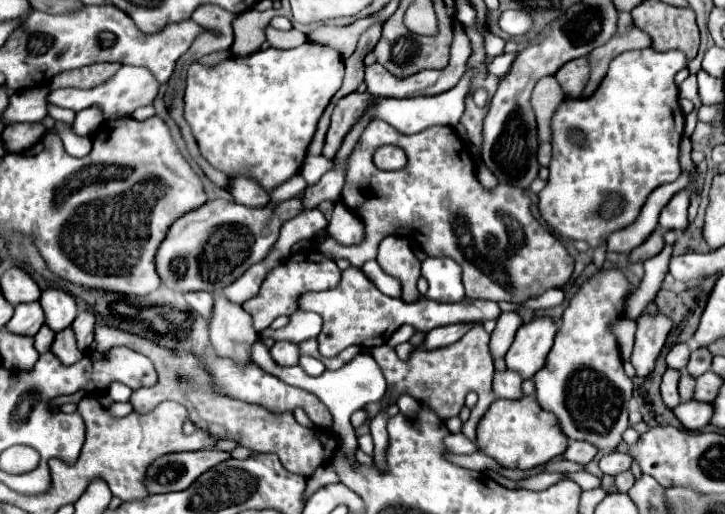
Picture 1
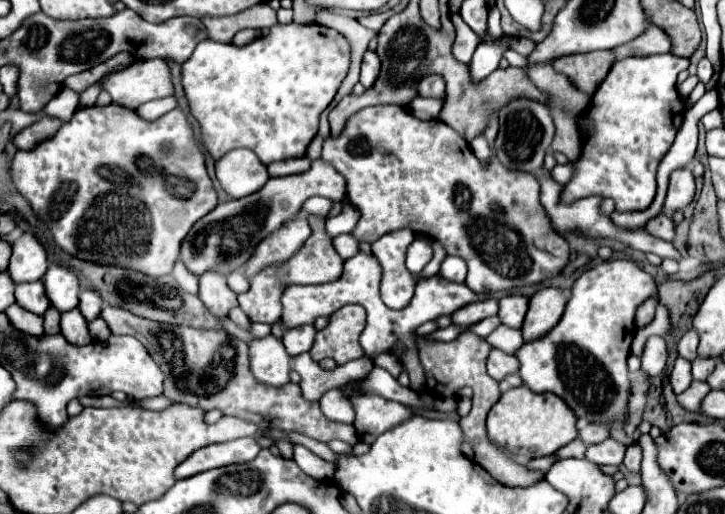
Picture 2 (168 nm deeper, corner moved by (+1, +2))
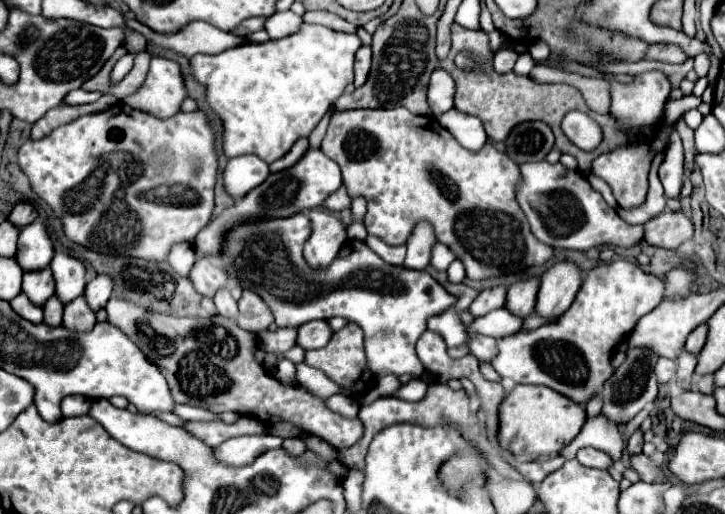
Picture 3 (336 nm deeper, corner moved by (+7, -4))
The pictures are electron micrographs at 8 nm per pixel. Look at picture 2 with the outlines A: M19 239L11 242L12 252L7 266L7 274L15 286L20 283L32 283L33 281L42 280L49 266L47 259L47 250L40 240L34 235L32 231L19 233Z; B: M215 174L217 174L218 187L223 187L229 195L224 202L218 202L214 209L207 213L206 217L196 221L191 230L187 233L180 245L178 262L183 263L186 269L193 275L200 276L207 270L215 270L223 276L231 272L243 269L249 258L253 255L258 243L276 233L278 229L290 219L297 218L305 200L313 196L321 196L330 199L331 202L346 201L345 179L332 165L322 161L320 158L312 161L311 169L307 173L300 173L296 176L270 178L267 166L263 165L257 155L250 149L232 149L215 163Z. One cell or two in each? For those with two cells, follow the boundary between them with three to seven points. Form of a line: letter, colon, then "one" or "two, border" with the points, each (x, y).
A: one
B: two, border (270, 178), (255, 192), (240, 198), (228, 198)

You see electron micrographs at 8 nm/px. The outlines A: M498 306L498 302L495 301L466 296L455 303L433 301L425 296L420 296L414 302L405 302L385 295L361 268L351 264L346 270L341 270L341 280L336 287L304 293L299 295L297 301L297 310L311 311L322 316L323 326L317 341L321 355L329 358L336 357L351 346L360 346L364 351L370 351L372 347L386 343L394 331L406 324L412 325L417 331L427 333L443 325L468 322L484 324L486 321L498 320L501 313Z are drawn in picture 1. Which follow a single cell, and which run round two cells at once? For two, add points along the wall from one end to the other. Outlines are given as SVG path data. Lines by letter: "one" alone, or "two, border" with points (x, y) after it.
A: one

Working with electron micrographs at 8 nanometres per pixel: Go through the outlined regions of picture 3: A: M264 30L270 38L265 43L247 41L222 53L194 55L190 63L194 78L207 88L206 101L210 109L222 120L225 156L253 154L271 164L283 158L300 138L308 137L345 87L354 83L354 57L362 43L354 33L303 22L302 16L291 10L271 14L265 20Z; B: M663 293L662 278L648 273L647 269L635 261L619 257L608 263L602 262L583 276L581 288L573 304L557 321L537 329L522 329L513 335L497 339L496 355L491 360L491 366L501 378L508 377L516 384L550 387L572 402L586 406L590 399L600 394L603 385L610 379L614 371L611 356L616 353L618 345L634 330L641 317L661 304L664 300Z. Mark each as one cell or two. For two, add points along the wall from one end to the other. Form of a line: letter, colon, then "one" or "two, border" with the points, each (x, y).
A: two, border (303, 22), (298, 30), (292, 34), (270, 40)
B: one

